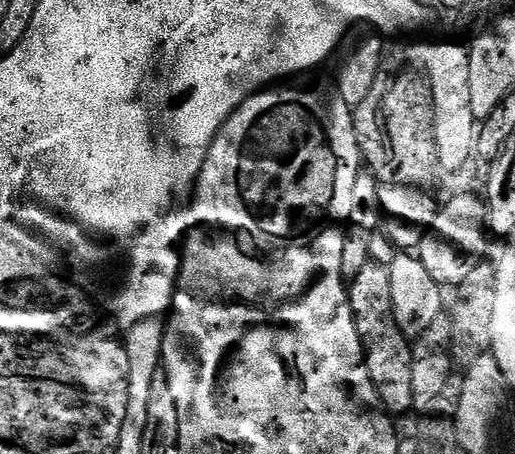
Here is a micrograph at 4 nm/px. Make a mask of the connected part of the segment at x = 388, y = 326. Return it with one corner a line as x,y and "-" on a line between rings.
369,263
355,274
348,285
349,301
353,311
353,321
359,330
361,344
365,348
365,365
371,374
377,396
390,417
398,418
413,408
411,390
411,362
413,349
411,342
399,330
395,322
395,310
391,310
391,274
383,264

